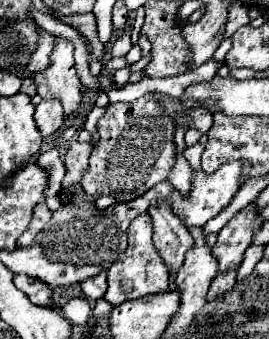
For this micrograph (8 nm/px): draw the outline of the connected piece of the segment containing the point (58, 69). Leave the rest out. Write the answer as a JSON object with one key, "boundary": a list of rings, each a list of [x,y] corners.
{"boundary":[[[56,36],[50,64],[44,72],[34,72],[32,82],[42,98],[58,98],[64,106],[64,116],[80,112],[80,78],[74,66],[74,46],[68,38]]]}

